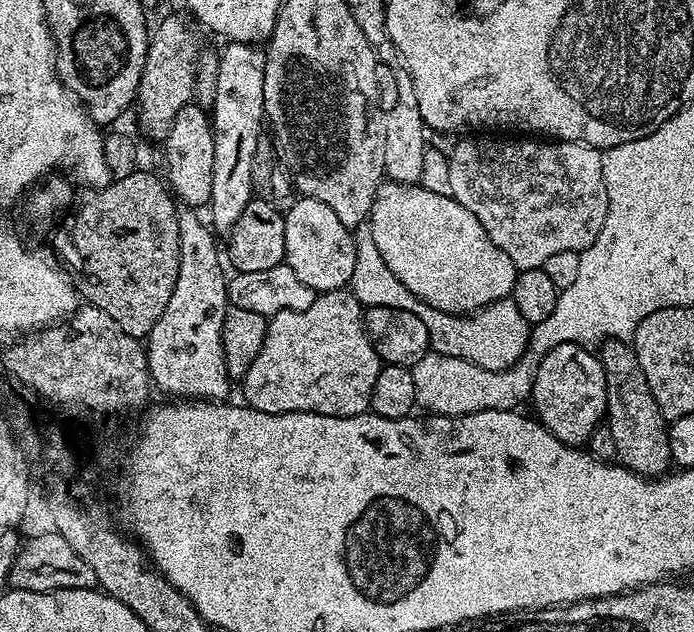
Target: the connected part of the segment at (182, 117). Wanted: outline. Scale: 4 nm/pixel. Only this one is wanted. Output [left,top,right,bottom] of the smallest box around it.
[162,102,214,210]

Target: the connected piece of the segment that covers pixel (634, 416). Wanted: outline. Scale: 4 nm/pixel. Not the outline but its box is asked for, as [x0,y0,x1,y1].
[598,340,673,476]

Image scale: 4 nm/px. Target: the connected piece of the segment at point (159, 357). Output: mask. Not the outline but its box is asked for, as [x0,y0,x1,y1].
[146,210,230,401]

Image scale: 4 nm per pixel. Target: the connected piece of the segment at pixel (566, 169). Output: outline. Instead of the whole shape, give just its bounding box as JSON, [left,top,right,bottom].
[447,138,608,270]

